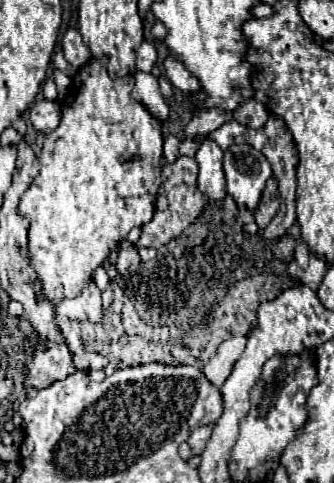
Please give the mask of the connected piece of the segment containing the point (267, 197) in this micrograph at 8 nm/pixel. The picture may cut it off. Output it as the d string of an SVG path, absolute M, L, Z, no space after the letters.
M270 178L266 182L266 188L262 192L262 200L258 204L258 208L254 210L254 220L258 224L258 228L266 228L266 224L276 216L280 208L280 196L278 196L278 188L276 188L276 180Z

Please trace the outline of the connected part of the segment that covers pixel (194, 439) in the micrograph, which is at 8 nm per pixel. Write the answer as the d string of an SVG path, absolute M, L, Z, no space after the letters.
M200 426L200 428L196 428L196 430L190 434L188 444L190 444L190 448L192 448L192 454L202 454L202 452L204 452L210 434L212 434L212 426Z

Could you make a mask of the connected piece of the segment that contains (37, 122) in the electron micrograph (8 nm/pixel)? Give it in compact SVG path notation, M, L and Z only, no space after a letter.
M38 100L30 108L30 122L32 122L32 126L38 132L50 134L58 126L58 122L60 122L60 106L56 102Z

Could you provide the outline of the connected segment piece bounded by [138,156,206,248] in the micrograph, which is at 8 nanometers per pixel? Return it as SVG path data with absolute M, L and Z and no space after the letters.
M178 156L174 164L164 164L162 168L162 188L166 192L166 198L170 202L166 212L154 212L154 218L142 226L142 234L138 240L138 246L148 246L148 248L160 248L168 244L170 240L178 238L184 228L188 228L204 210L206 198L202 196L198 188L198 164L194 158L188 156Z

